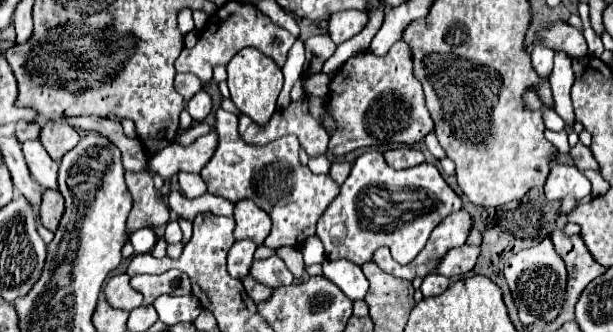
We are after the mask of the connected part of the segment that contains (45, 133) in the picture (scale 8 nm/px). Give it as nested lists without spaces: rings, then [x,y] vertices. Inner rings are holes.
[[[46,122],[40,132],[40,142],[54,160],[62,160],[78,144],[78,132],[66,122]]]

